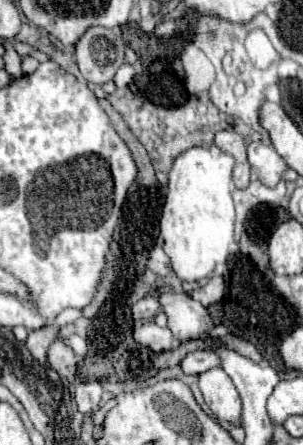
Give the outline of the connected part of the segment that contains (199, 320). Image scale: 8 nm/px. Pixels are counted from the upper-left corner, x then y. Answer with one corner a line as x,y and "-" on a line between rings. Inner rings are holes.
166,287
160,293
160,303
168,315
168,327
182,341
198,339
206,329
214,327
208,309
186,293
174,293

